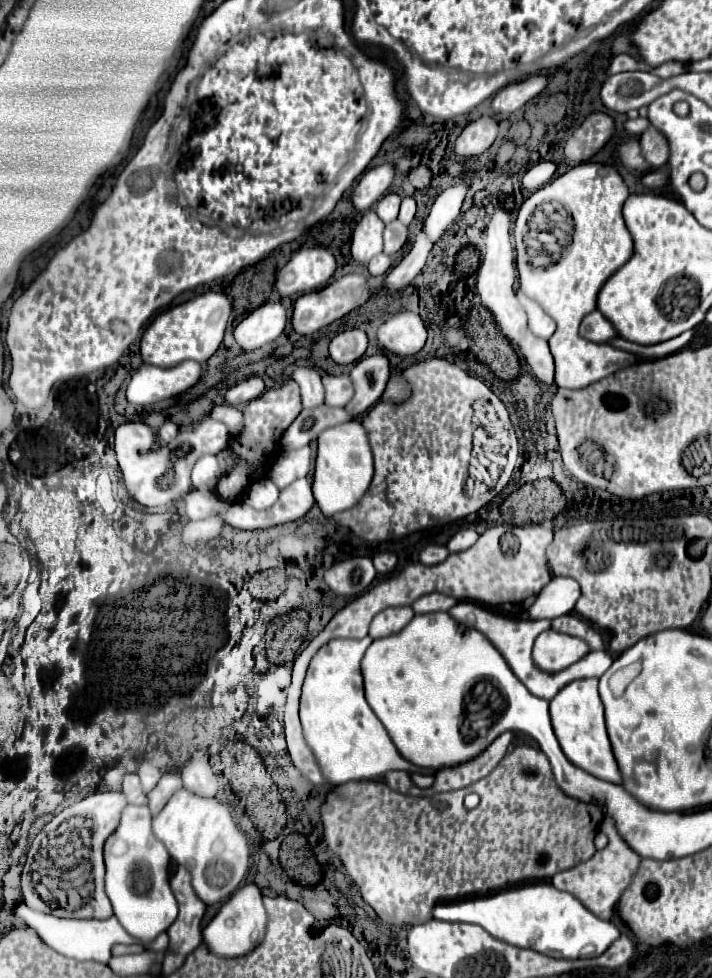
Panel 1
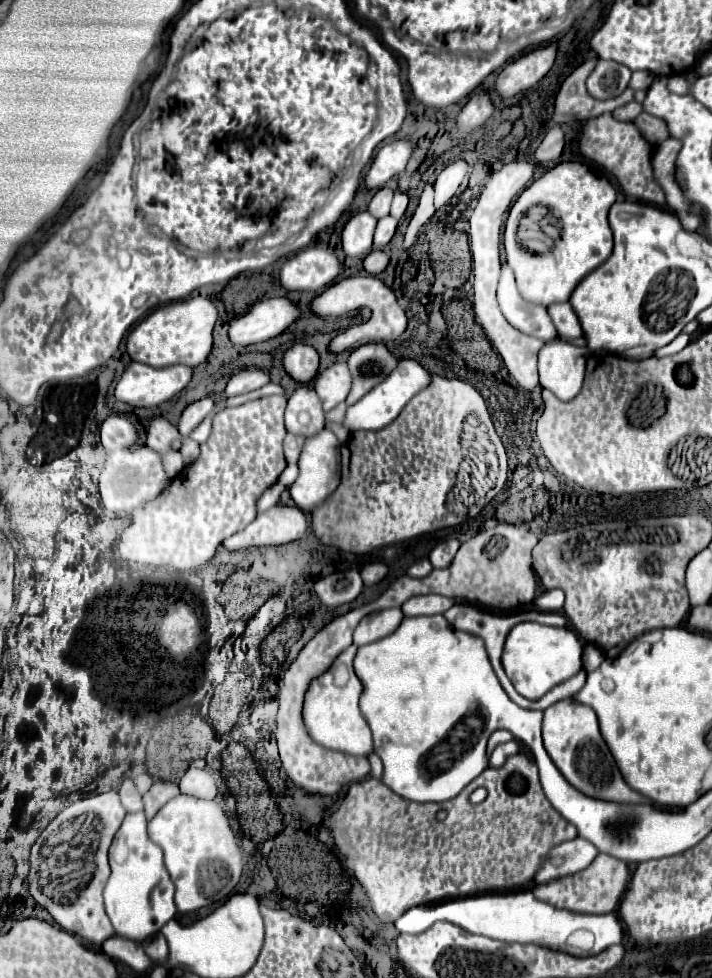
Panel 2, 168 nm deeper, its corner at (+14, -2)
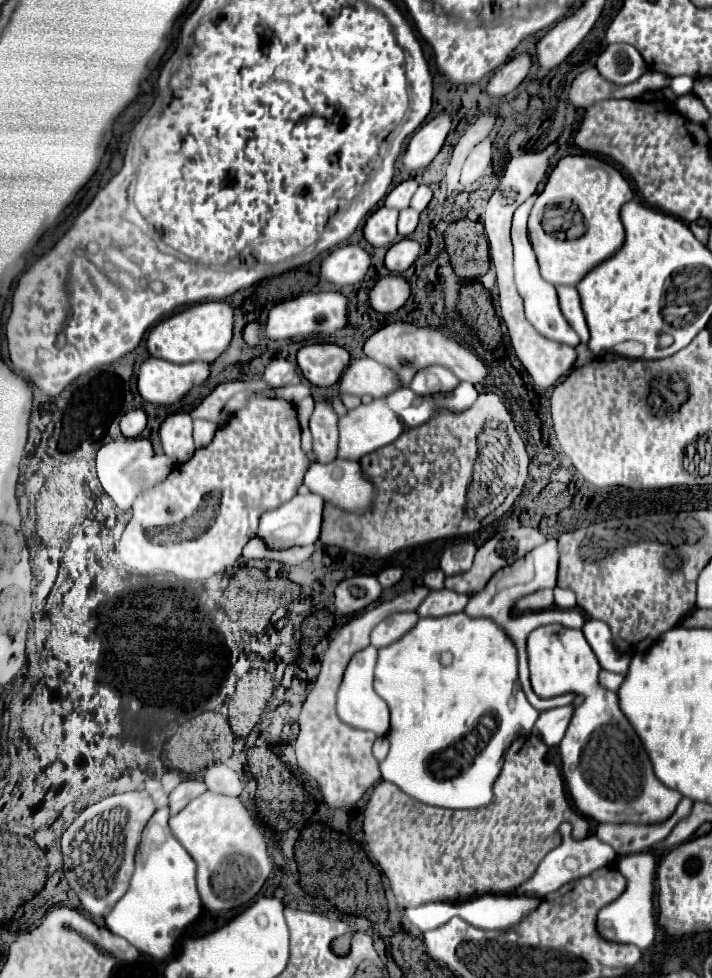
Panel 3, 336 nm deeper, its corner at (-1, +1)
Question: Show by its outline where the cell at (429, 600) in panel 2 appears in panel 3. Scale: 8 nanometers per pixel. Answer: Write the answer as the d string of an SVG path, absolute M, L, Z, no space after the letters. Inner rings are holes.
M432 590L428 594L428 598L418 606L418 614L420 616L448 616L448 614L456 614L462 612L468 604L468 596L466 594L458 594L452 590Z

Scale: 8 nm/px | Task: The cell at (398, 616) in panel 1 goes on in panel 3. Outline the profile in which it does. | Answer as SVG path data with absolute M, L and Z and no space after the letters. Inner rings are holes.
M398 612L388 616L386 620L382 620L370 634L370 644L376 648L388 646L396 640L400 640L414 624L418 622L418 614L416 612Z

